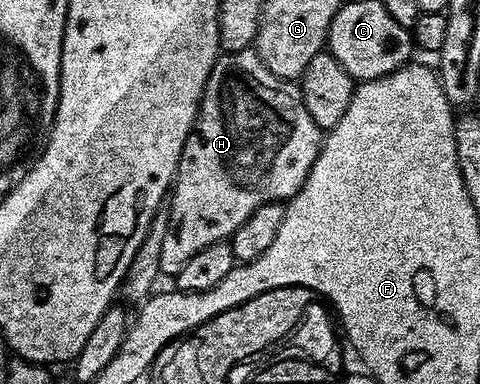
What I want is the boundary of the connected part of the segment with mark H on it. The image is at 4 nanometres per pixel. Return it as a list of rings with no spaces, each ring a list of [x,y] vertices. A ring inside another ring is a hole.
[[[251,48],[220,55],[205,82],[205,90],[199,103],[199,113],[195,119],[195,125],[191,127],[191,133],[185,138],[185,146],[181,150],[181,158],[179,159],[179,169],[175,171],[175,182],[169,193],[171,206],[169,224],[161,247],[160,270],[162,275],[173,278],[179,273],[181,266],[185,266],[185,262],[189,262],[189,258],[193,258],[193,254],[197,254],[197,250],[205,250],[205,246],[213,246],[213,242],[230,241],[231,235],[247,221],[249,214],[253,214],[253,210],[257,210],[257,206],[287,202],[292,196],[296,196],[301,190],[313,162],[317,162],[324,139],[324,129],[319,128],[317,122],[313,122],[313,118],[310,117],[309,110],[305,110],[303,89],[296,81],[283,80],[277,74],[273,74]]]

